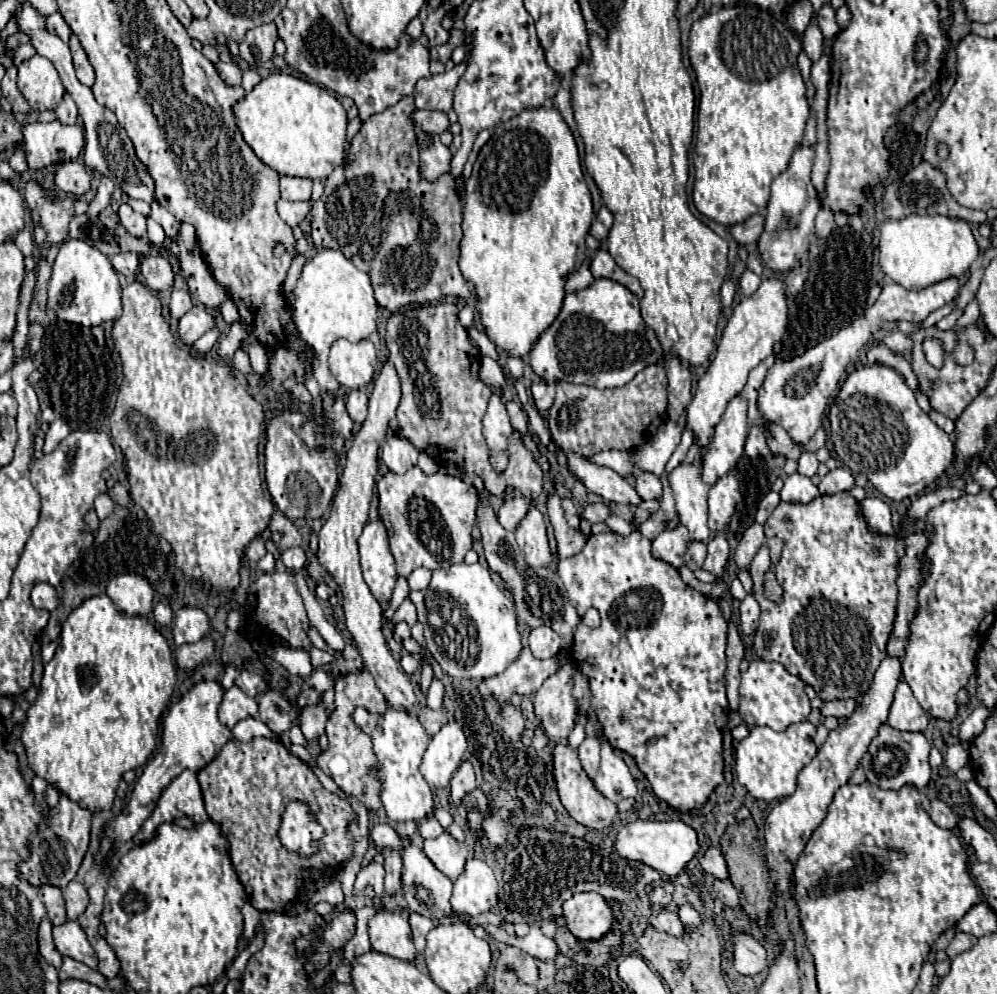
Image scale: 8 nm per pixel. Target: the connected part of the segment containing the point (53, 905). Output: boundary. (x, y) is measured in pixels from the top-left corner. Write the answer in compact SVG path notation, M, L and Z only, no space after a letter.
M42 886L38 890L38 894L40 894L40 900L46 906L50 922L54 926L62 926L66 922L66 910L64 910L64 898L62 898L60 888L56 888L56 886Z

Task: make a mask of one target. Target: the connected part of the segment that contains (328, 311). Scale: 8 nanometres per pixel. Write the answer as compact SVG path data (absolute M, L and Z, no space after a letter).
M318 250L302 268L294 290L294 326L300 338L318 352L313 376L326 392L334 396L340 385L328 366L328 350L332 342L346 338L350 342L360 342L376 332L376 312L378 304L374 300L374 290L366 272L358 270L340 250Z

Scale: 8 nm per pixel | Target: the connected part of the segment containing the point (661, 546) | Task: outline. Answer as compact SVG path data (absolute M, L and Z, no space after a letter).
M678 524L670 530L664 530L658 538L654 538L652 552L656 558L672 564L674 568L680 568L684 566L684 554L688 550L688 544L690 544L688 530L682 524Z

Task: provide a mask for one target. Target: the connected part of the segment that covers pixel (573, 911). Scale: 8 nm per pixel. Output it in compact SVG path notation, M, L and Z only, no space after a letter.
M596 892L574 894L564 902L566 928L578 940L600 940L612 926L612 910Z

